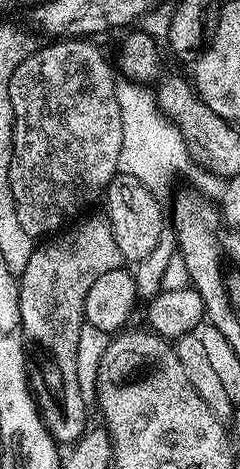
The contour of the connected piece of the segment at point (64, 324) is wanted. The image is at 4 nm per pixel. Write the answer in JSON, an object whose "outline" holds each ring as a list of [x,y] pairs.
{"outline":[[[107,216],[87,217],[41,240],[30,255],[30,263],[26,263],[26,271],[18,274],[24,348],[27,360],[31,362],[30,377],[34,382],[38,408],[49,430],[55,431],[60,421],[68,421],[68,433],[72,439],[84,433],[84,420],[90,409],[89,402],[82,395],[82,387],[78,387],[76,370],[78,335],[86,323],[86,291],[90,291],[98,275],[106,275],[106,271],[114,271],[125,264]]]}

